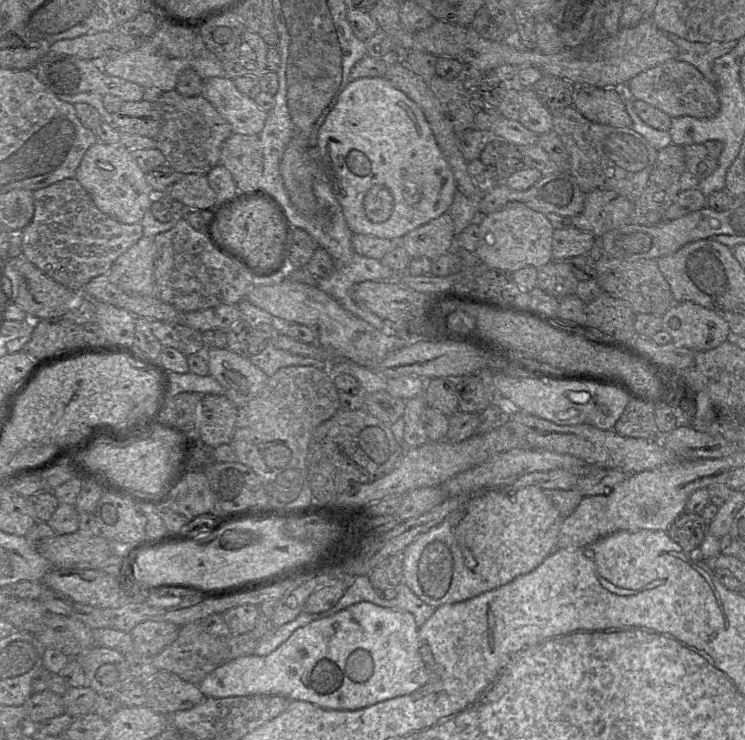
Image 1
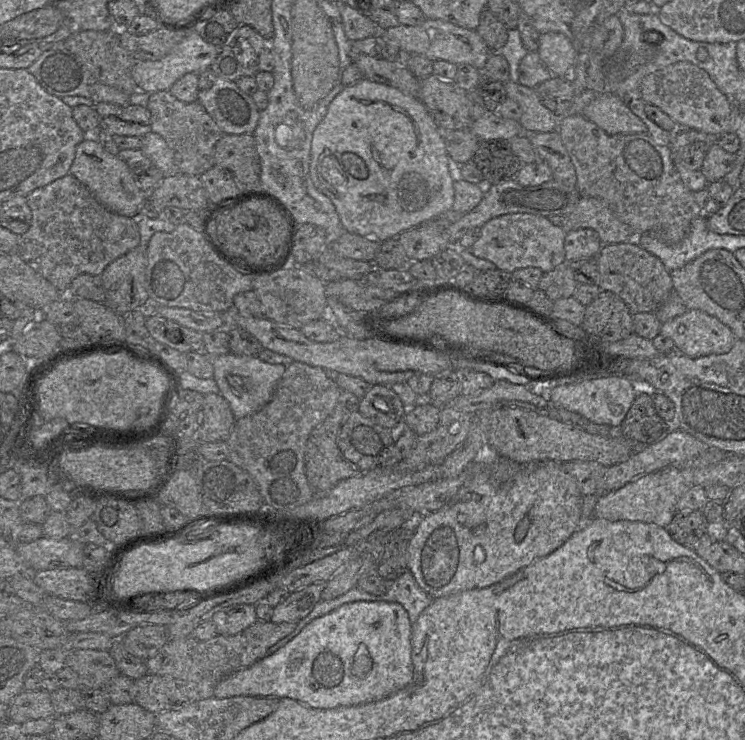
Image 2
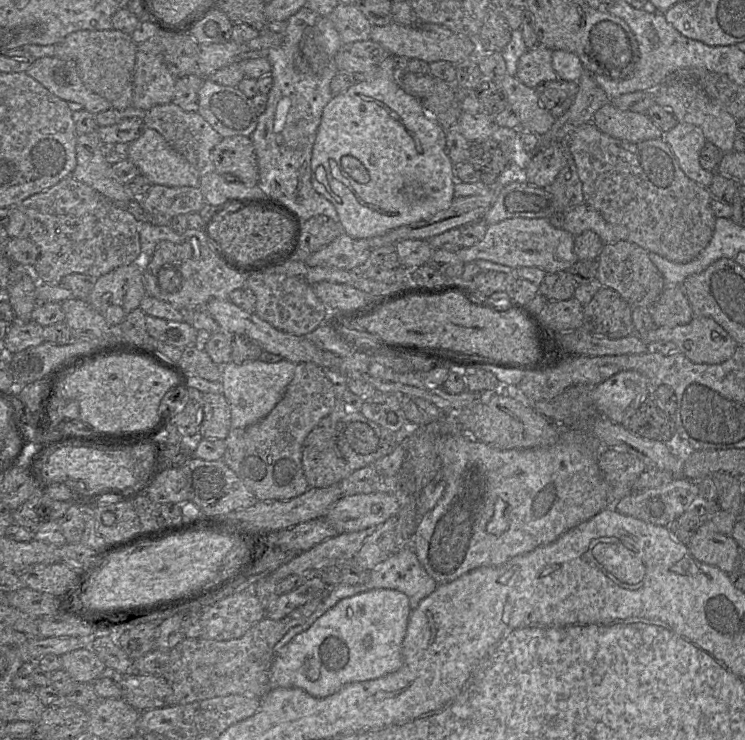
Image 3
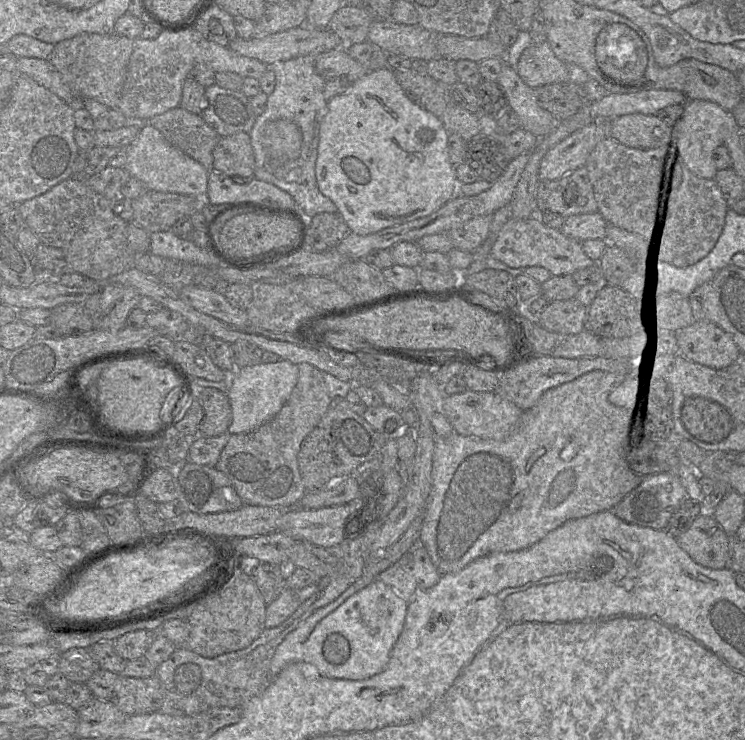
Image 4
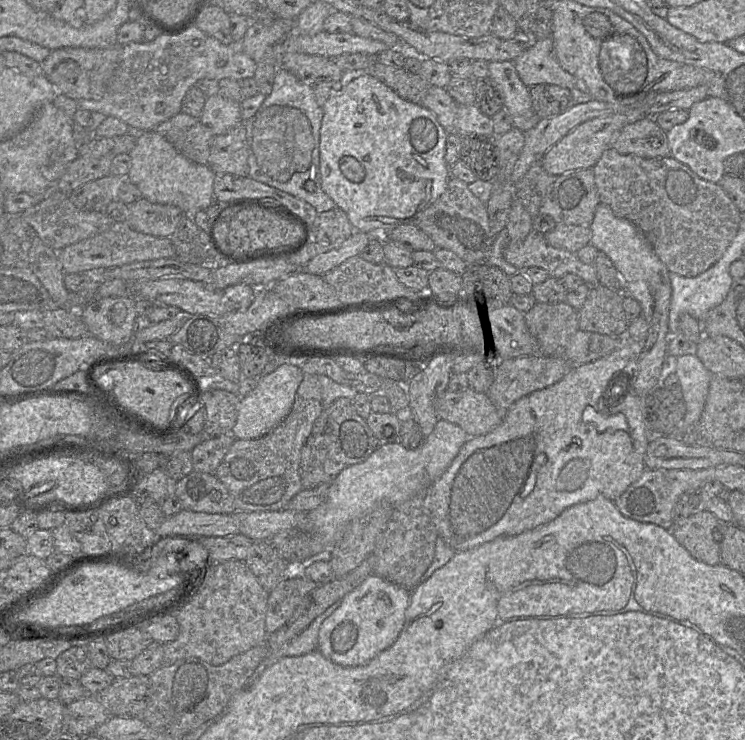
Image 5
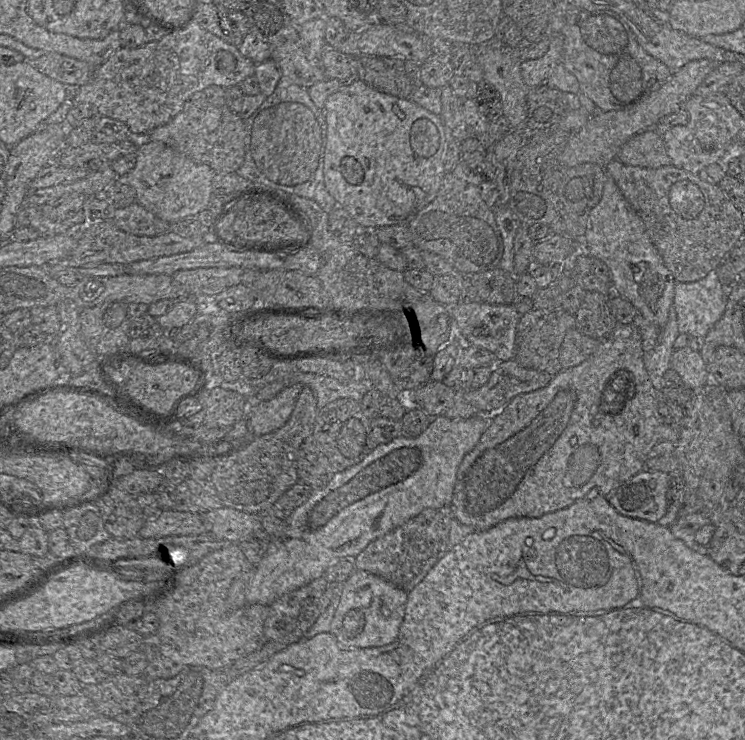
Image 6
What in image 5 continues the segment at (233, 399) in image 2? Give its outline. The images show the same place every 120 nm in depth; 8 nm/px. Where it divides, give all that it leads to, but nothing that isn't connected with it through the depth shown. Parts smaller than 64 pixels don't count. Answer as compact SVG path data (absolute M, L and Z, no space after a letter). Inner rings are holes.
M283 364L259 378L257 386L238 405L238 415L231 434L235 439L257 439L267 435L290 413L305 373L296 364Z

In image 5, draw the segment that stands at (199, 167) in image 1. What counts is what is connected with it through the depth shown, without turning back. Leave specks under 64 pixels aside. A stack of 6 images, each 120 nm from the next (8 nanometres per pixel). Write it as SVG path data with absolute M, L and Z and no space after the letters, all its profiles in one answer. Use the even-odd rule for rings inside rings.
M181 111L159 124L154 131L168 140L188 160L208 165L214 136L199 118Z

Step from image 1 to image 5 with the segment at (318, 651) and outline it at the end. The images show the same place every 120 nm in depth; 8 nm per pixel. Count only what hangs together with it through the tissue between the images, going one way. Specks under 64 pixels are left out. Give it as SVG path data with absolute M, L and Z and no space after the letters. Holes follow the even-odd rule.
M371 574L344 596L341 605L321 624L317 649L325 658L345 667L362 666L391 647L405 623L410 590Z

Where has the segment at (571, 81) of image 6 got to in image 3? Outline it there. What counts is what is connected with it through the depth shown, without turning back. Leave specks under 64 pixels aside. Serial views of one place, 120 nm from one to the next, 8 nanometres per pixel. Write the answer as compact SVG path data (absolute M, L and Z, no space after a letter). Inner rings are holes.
M543 45L527 50L518 60L517 79L533 89L558 79L552 66L552 52Z

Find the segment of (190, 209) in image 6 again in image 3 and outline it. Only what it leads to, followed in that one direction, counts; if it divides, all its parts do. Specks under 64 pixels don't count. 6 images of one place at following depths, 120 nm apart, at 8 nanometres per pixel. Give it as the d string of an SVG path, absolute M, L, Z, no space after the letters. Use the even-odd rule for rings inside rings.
M146 127L140 137L129 144L127 158L138 167L140 175L145 176L153 185L199 187L200 178L193 172L189 162L154 129Z

